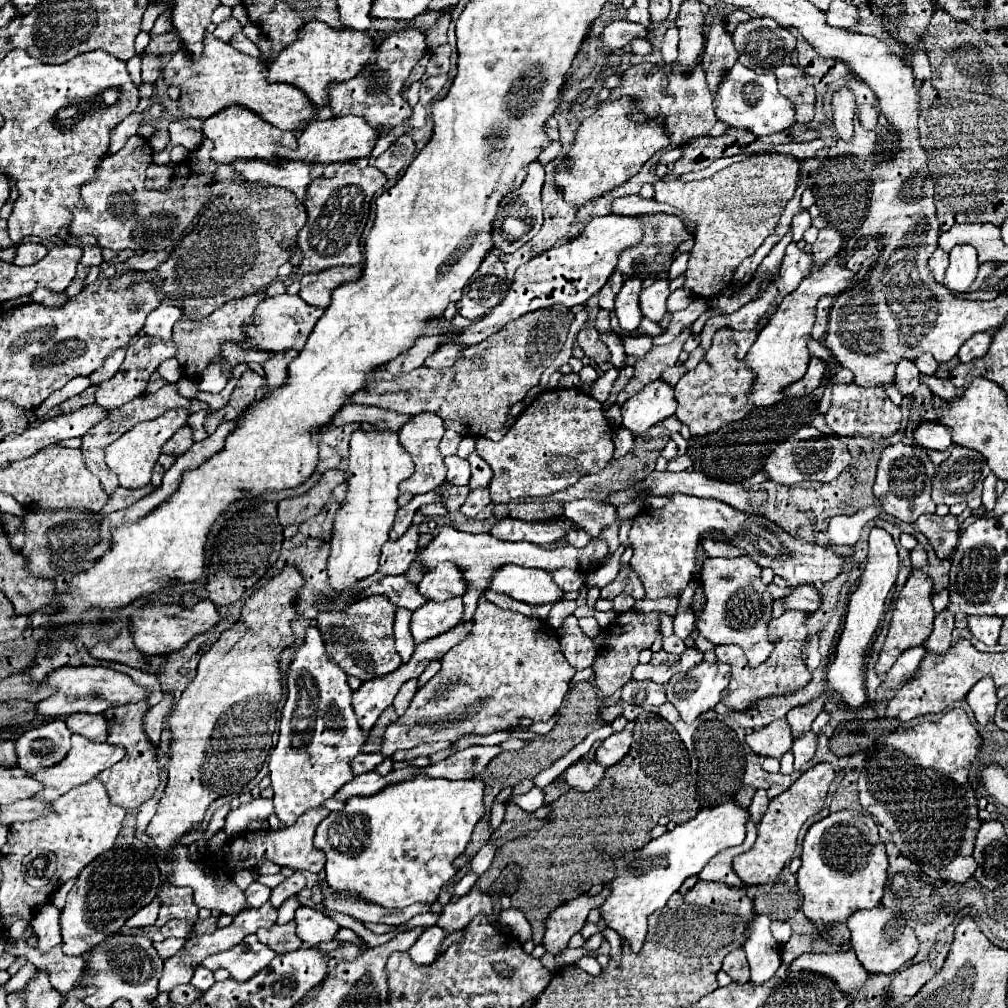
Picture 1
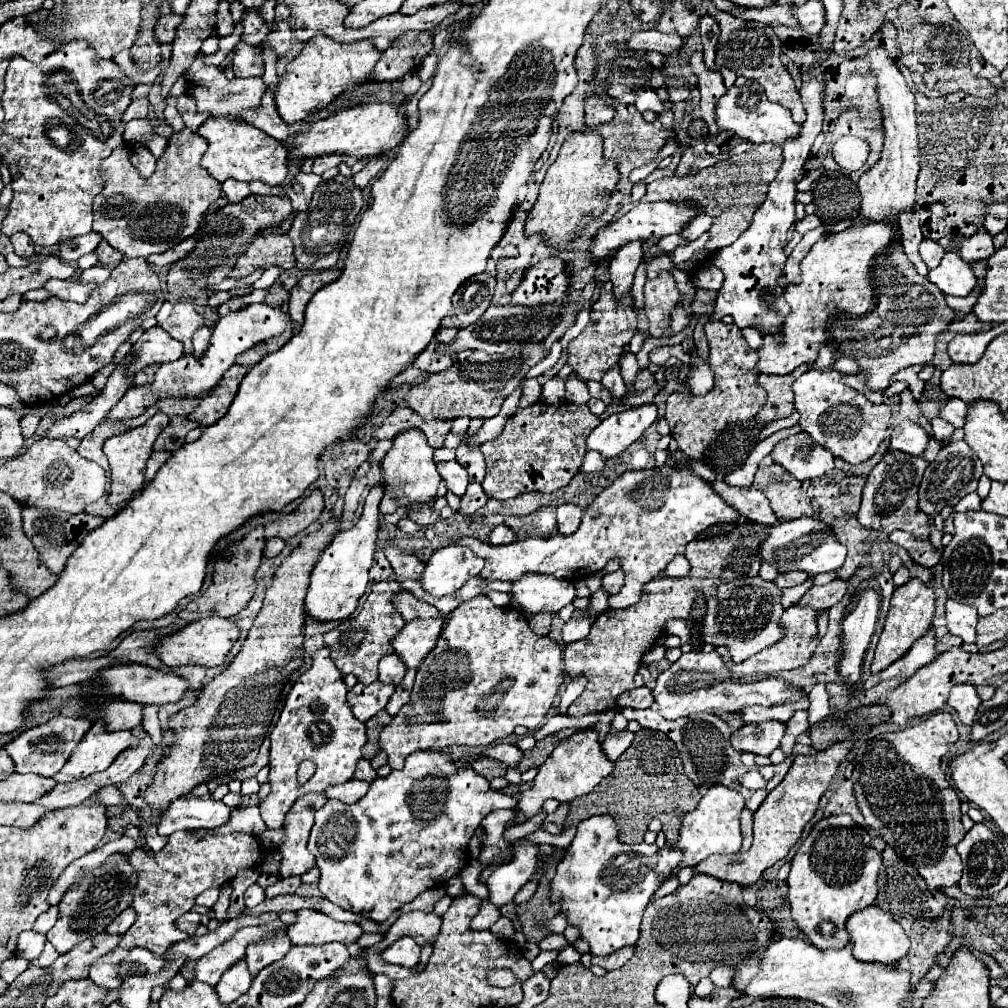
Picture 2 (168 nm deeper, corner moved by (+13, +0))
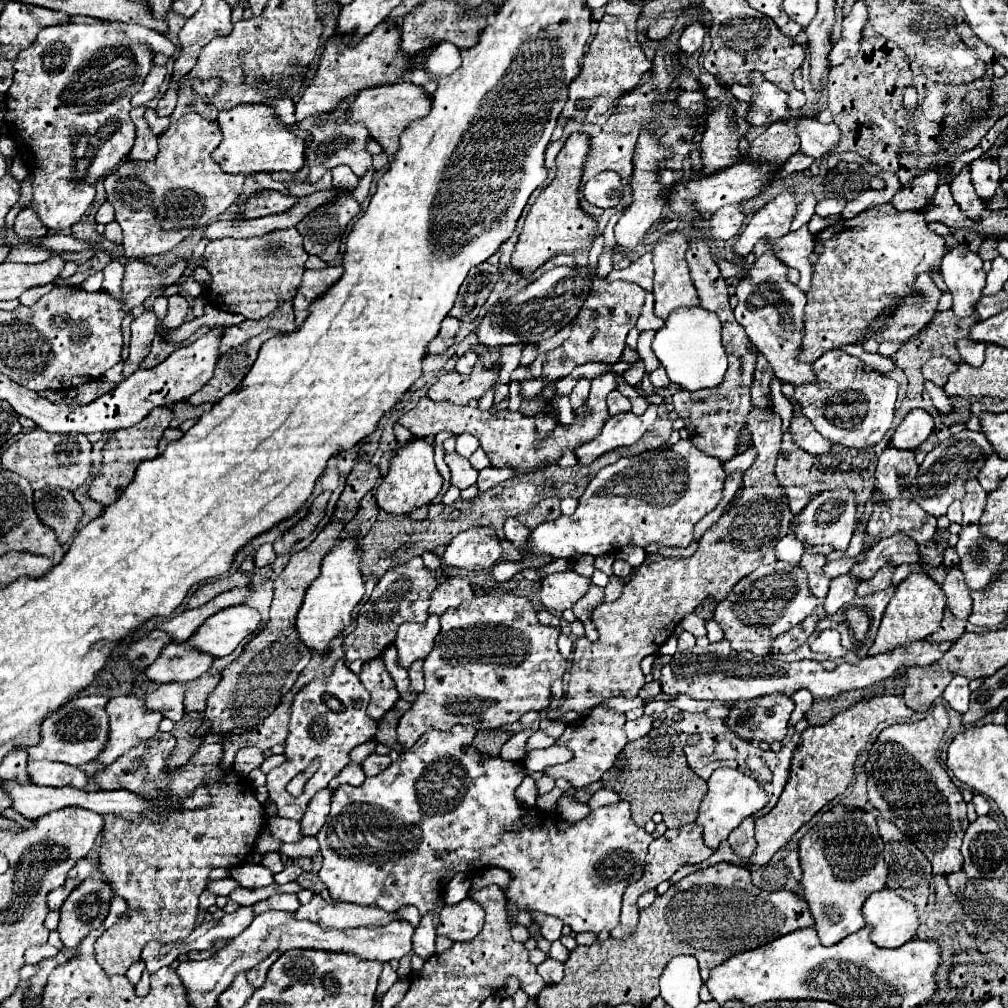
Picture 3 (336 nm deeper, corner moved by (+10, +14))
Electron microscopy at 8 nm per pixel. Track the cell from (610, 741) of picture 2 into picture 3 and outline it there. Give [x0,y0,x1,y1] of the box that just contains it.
[625,715,653,741]

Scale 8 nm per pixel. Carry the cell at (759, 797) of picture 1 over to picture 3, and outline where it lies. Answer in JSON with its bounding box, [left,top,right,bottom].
[729,817,755,857]

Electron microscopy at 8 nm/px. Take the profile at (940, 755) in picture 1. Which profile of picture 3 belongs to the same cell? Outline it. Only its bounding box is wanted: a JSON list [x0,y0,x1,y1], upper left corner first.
[865,705,969,875]

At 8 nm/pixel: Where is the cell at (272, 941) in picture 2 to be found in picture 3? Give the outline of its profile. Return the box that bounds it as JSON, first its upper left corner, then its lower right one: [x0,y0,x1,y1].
[247,951,281,989]

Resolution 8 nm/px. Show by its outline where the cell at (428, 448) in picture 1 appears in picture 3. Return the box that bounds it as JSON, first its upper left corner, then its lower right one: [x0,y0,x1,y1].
[377,437,443,515]

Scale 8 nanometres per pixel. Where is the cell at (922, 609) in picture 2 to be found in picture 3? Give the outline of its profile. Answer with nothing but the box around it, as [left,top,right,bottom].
[869,571,947,655]

